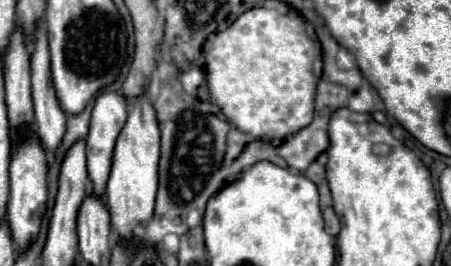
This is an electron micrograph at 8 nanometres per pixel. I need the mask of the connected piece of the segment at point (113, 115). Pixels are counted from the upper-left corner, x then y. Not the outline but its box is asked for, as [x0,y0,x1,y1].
[87,91,129,195]

